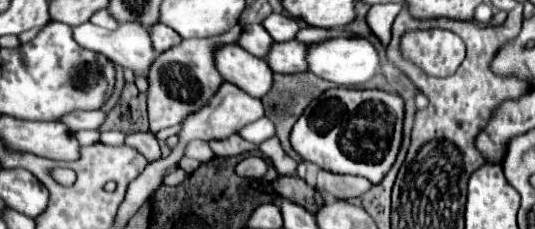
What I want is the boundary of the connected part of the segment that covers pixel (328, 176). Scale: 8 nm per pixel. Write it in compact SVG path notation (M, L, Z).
M319 172L317 178L317 190L319 192L329 192L341 200L349 200L355 196L365 194L367 190L371 190L371 182L367 178L361 176L343 176L343 174L333 174L333 172Z

